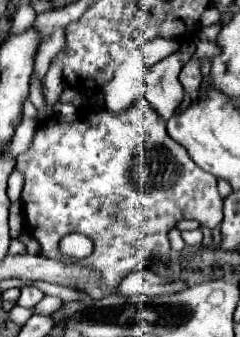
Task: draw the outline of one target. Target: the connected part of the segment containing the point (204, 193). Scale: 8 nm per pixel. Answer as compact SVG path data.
M144 96L120 114L100 106L94 110L80 108L72 116L52 116L38 126L32 146L18 158L16 168L26 176L22 190L26 222L30 234L40 242L42 254L62 260L64 256L58 244L66 234L80 232L88 236L94 242L94 250L88 258L80 260L80 264L100 270L104 284L112 290L154 252L160 260L170 258L166 234L178 220L194 218L206 228L216 228L222 222L222 198L216 188L216 178L198 168L186 148L168 136L166 122L160 120Z

